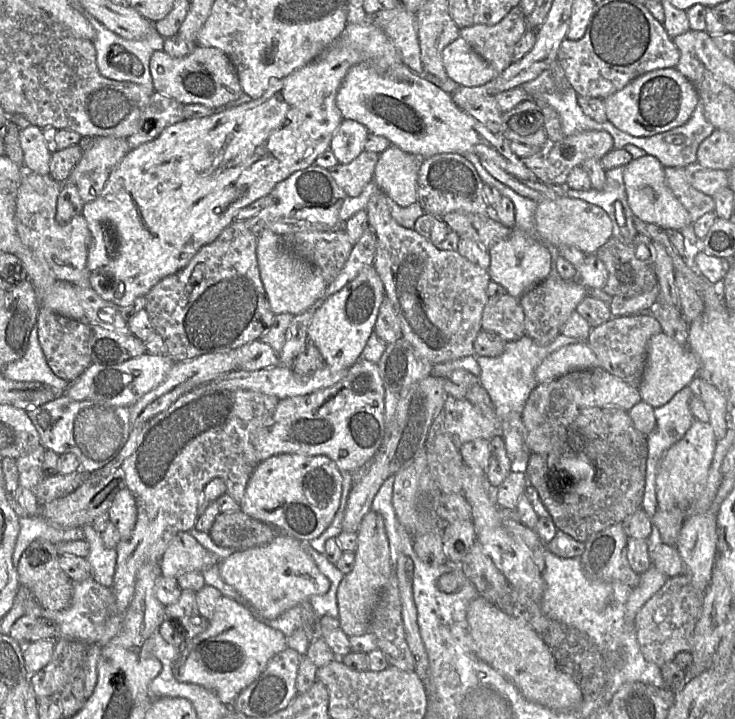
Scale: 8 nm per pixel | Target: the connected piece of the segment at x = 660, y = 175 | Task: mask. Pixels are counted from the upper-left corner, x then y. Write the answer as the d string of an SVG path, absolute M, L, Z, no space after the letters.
M646 155L624 166L623 180L627 201L633 214L644 222L667 230L682 230L691 222L689 213L668 186L664 165L654 156Z

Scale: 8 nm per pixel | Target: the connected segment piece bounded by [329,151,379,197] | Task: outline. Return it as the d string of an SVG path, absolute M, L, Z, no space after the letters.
M363 151L348 164L338 163L329 169L331 176L347 196L359 195L373 181L379 154Z

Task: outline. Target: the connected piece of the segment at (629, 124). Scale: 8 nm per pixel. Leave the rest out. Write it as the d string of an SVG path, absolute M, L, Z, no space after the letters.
M676 68L645 73L623 89L603 99L608 120L619 130L633 136L653 136L683 125L691 117L699 96L693 84Z

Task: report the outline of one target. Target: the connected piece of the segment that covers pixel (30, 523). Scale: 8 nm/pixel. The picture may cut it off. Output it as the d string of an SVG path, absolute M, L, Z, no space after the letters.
M20 516L19 534L16 539L12 561L16 567L25 549L36 539L46 539L53 544L65 541L84 540L85 535L80 527L63 528L49 523L44 517Z

